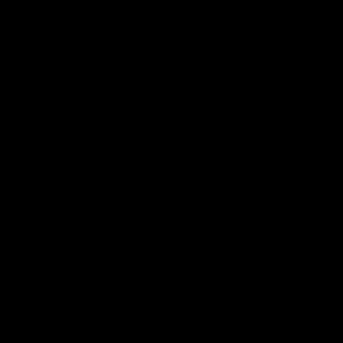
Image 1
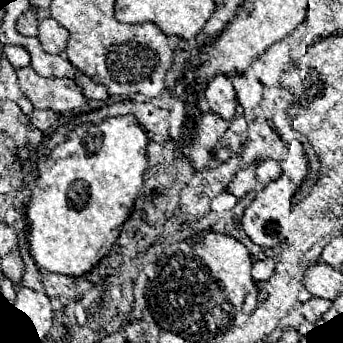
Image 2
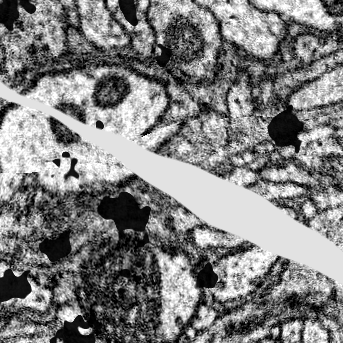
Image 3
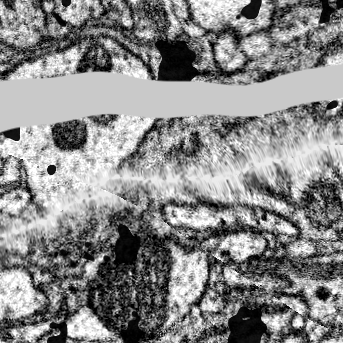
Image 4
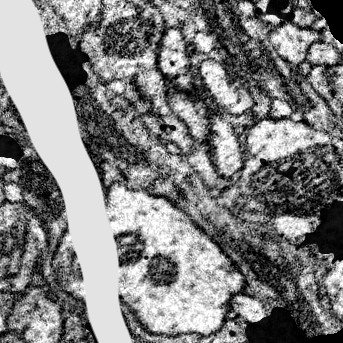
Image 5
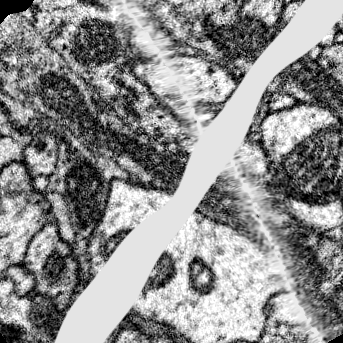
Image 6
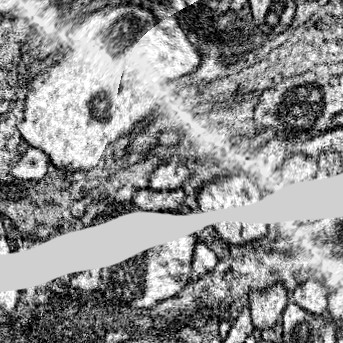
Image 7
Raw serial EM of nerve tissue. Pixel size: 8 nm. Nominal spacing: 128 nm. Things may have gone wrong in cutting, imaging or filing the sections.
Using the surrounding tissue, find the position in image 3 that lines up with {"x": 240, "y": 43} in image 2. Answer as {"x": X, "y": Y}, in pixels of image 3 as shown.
{"x": 284, "y": 98}

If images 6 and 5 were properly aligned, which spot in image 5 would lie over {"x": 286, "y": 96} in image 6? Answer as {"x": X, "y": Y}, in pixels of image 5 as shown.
{"x": 279, "y": 111}

